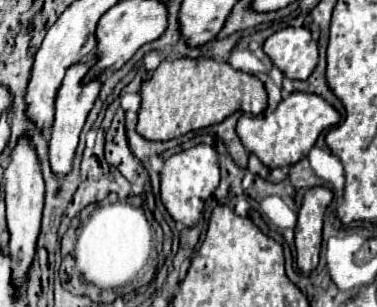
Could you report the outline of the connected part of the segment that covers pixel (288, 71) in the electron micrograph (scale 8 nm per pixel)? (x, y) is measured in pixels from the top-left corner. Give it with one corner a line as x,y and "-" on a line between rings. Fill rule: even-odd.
283,28
263,44
273,64
293,80
305,80
317,66
317,42
307,28

